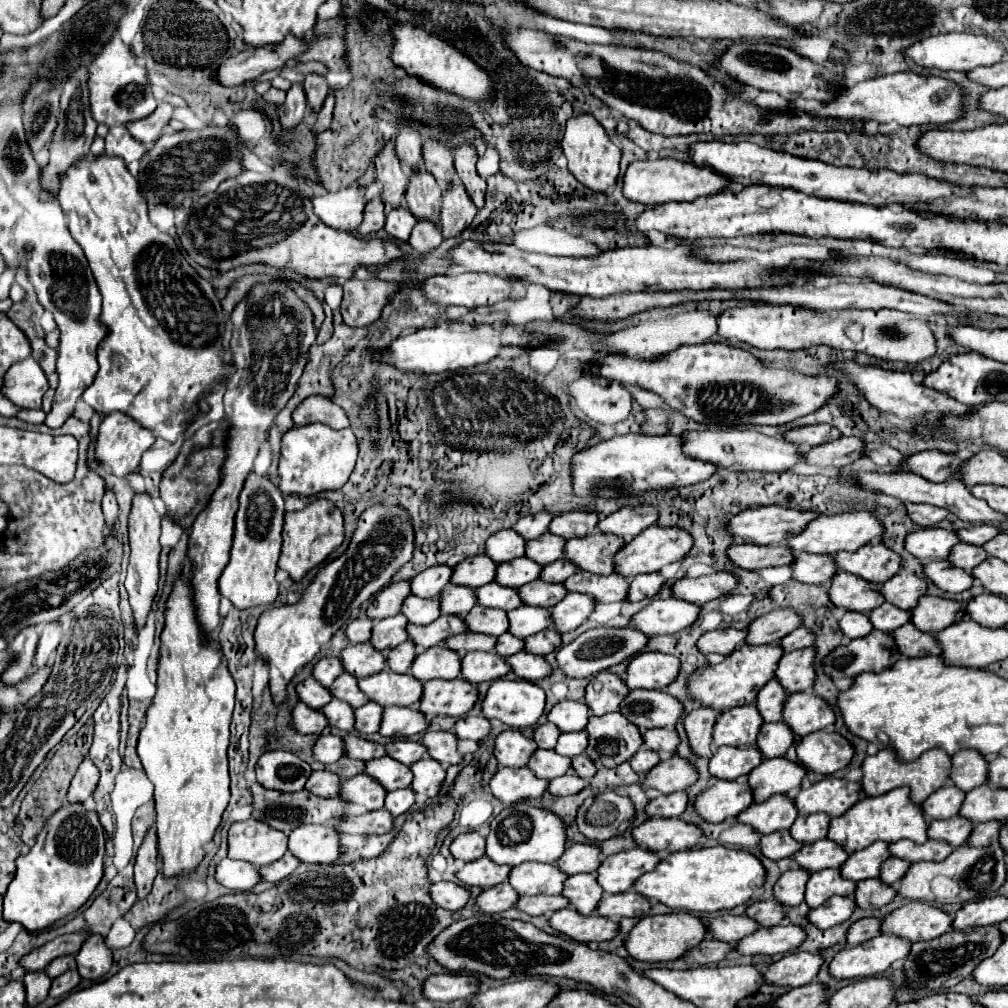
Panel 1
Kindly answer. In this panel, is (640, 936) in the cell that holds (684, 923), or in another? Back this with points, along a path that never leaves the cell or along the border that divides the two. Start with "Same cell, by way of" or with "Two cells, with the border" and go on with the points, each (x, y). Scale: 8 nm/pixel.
Same cell, by way of (661, 935)

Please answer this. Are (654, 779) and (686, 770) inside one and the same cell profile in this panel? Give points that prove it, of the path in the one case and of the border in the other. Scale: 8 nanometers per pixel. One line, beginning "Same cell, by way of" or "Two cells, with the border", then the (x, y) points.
Same cell, by way of (670, 774)

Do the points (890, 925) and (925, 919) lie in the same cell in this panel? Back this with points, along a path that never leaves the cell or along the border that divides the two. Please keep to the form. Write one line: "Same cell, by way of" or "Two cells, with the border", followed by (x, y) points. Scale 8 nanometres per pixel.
Same cell, by way of (921, 915)

